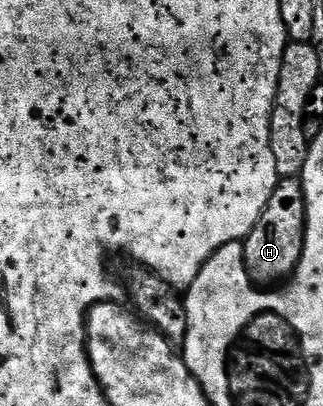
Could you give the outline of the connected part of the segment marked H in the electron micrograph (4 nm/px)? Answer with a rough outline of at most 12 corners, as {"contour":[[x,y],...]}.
{"contour":[[282,178],[245,237],[257,284],[297,269],[305,247],[305,190]]}

